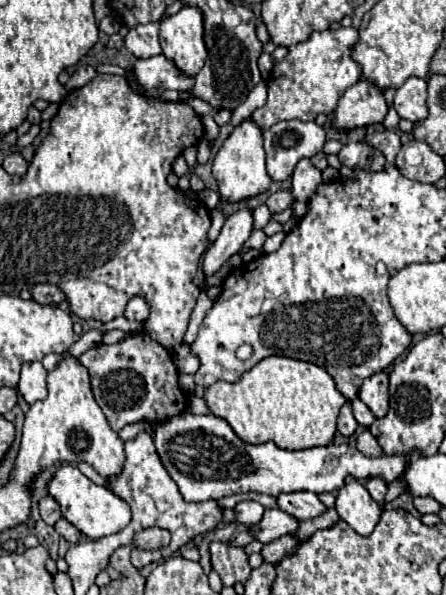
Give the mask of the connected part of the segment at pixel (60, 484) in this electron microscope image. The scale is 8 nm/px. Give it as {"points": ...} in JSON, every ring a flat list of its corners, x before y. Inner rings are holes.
{"points":[[63,464,53,480,49,482,49,494,59,502,63,516,77,528,81,530,87,538,103,538,109,534,119,532,131,522,131,510,125,500,121,500,117,494,113,494,105,486,93,484,87,476,79,472,77,466,73,464]]}

